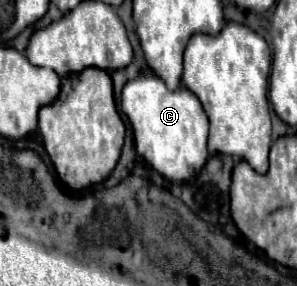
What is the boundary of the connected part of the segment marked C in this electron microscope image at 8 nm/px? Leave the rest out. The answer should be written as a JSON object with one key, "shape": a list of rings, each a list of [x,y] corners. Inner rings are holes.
{"shape":[[[138,76],[124,86],[120,108],[130,118],[130,124],[134,130],[136,152],[164,178],[172,182],[186,182],[186,180],[192,180],[200,172],[200,168],[206,164],[208,160],[208,148],[206,148],[208,118],[202,110],[200,100],[196,98],[196,94],[188,92],[188,88],[178,88],[176,92],[172,92],[166,88],[166,84],[158,76]]]}

